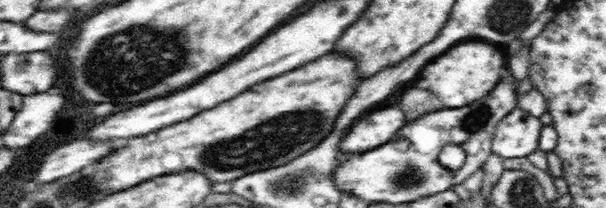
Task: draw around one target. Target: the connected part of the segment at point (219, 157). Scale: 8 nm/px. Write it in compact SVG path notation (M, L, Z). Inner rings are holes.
M327 53L297 71L259 83L255 89L217 105L215 109L203 111L193 119L131 139L127 147L101 159L87 181L91 181L95 189L115 192L185 169L195 169L207 175L211 182L221 183L253 171L281 167L309 151L309 147L315 147L333 131L341 107L345 107L355 89L357 63L347 55ZM243 129L247 129L245 135Z

